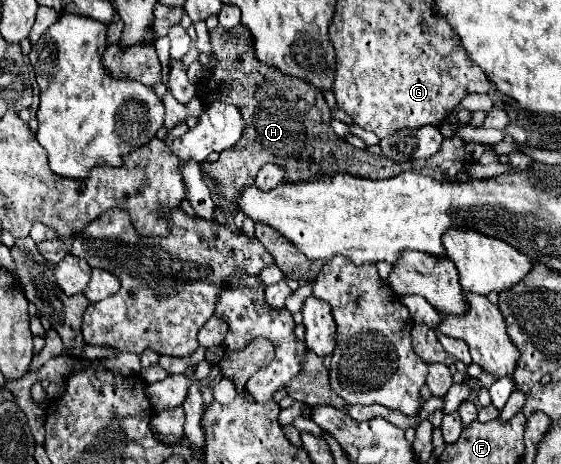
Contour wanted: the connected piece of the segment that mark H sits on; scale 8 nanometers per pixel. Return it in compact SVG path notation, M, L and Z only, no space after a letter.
M239 24L237 28L231 28L231 30L217 26L211 32L211 42L213 42L213 50L217 54L217 66L215 66L211 78L201 84L201 102L211 104L211 102L219 100L225 104L235 104L235 106L239 106L243 120L247 124L243 138L233 148L227 148L225 152L221 152L219 160L215 164L203 166L205 174L211 176L221 186L221 194L223 194L225 202L231 204L239 196L243 186L253 184L261 166L267 162L277 162L279 166L283 166L287 172L285 180L291 180L291 182L309 180L315 174L335 174L335 172L349 172L359 178L383 180L383 178L393 178L399 172L413 170L413 162L399 164L385 156L377 156L367 150L359 150L359 148L347 144L343 138L339 138L329 126L331 112L329 112L329 106L327 106L325 98L321 96L321 92L305 80L287 76L287 74L279 72L275 66L255 60L255 44L251 44L251 32L247 32L247 28L243 28L243 24Z

